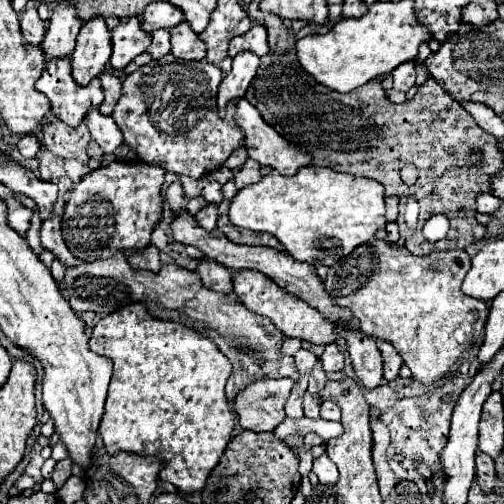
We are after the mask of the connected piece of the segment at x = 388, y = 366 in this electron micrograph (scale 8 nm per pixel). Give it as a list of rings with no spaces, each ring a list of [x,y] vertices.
[[[381,341],[379,343],[379,349],[381,349],[381,353],[383,353],[383,363],[385,363],[385,379],[387,381],[393,381],[397,375],[399,375],[399,369],[401,369],[401,365],[403,365],[403,361],[401,361],[401,355],[395,351],[395,347],[391,347],[391,343],[387,343],[387,341]]]

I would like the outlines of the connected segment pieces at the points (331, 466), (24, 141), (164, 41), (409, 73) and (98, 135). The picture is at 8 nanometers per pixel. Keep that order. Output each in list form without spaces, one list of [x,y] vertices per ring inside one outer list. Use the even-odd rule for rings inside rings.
[[[325,453],[313,461],[313,473],[319,477],[319,483],[325,483],[325,485],[335,483],[335,479],[339,477],[335,463],[331,463],[331,459]]]
[[[29,133],[29,135],[23,135],[23,137],[19,139],[17,149],[19,149],[19,153],[21,153],[23,157],[35,157],[37,151],[41,149],[41,145],[39,145],[39,139],[37,139],[33,133]]]
[[[159,29],[155,33],[151,33],[153,37],[153,43],[151,47],[147,49],[147,53],[153,57],[153,59],[159,59],[163,55],[167,55],[171,51],[171,43],[169,43],[169,31],[167,29]]]
[[[411,61],[403,63],[391,73],[391,77],[393,77],[393,89],[407,93],[415,85],[415,65]]]
[[[91,109],[87,115],[87,127],[91,131],[91,137],[99,143],[99,147],[111,155],[121,143],[123,143],[123,133],[115,125],[111,117],[105,117],[99,113],[99,109]]]

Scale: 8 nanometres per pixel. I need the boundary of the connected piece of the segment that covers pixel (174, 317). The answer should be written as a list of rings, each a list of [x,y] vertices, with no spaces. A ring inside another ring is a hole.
[[[119,251],[107,261],[93,261],[69,267],[63,283],[63,295],[75,313],[93,311],[99,315],[107,315],[131,303],[145,303],[151,317],[183,323],[203,337],[209,337],[219,347],[219,351],[225,353],[225,357],[233,363],[233,373],[227,381],[227,399],[231,407],[235,395],[249,383],[265,377],[291,377],[293,381],[299,377],[293,365],[293,357],[281,353],[283,333],[271,321],[267,321],[267,317],[255,315],[245,305],[237,303],[225,293],[215,293],[203,287],[195,271],[181,269],[175,263],[163,265],[161,273],[135,271],[127,263],[125,255]]]

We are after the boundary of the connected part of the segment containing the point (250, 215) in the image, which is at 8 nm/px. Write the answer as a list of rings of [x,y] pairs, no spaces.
[[[303,167],[293,177],[283,177],[277,171],[271,171],[265,175],[259,183],[249,185],[241,189],[231,203],[229,219],[233,225],[251,229],[257,233],[271,233],[279,239],[279,243],[285,247],[285,251],[303,263],[321,263],[321,265],[333,265],[341,257],[349,255],[355,247],[369,243],[377,239],[377,231],[385,229],[389,223],[385,217],[385,191],[383,185],[365,179],[365,177],[351,177],[345,173],[331,171],[329,167]]]

